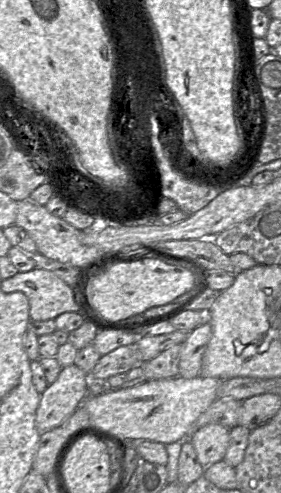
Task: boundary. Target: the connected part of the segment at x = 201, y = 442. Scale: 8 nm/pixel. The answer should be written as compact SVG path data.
M212 423L205 425L189 436L197 458L205 468L224 460L230 444L230 429Z

